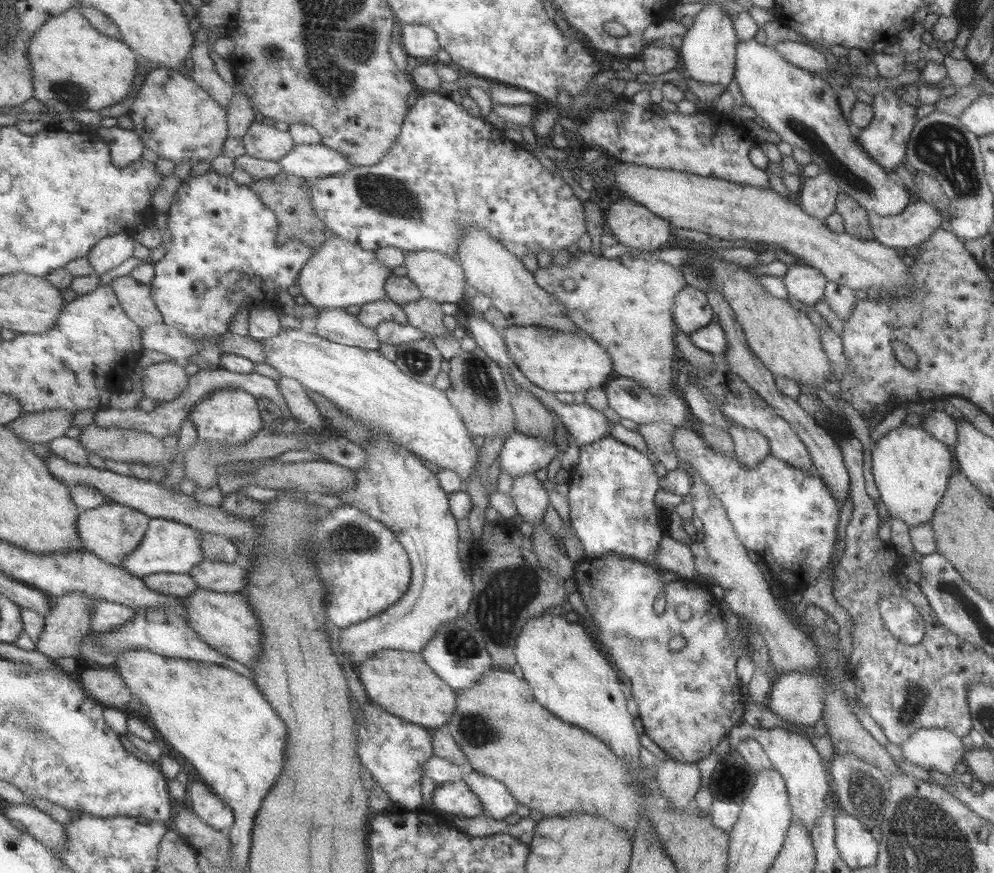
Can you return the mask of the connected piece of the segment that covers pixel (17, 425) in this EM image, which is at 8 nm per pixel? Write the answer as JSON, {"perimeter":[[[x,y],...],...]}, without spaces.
{"perimeter":[[[65,409],[32,413],[12,422],[9,429],[32,446],[34,444],[49,446],[56,438],[68,435],[74,427],[75,415]]]}

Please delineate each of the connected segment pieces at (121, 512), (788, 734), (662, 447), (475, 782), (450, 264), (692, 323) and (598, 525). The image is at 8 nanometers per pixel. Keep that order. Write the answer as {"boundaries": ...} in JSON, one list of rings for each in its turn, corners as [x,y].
{"boundaries":[[[[114,502],[103,504],[100,508],[85,509],[79,521],[78,529],[80,529],[85,548],[95,552],[109,563],[122,567],[125,558],[135,553],[146,540],[153,518],[134,507]]],[[[744,722],[735,726],[729,734],[732,744],[753,738],[762,745],[774,768],[783,775],[793,816],[797,816],[804,828],[811,832],[816,821],[824,814],[829,798],[829,780],[825,764],[816,747],[812,745],[811,737],[800,730],[793,732],[778,726],[771,729],[752,728],[752,725]]],[[[650,422],[638,426],[638,433],[646,441],[648,450],[666,467],[667,471],[676,470],[680,466],[672,445],[674,431],[676,426],[670,422]]],[[[472,769],[467,771],[465,781],[480,796],[490,818],[504,820],[518,812],[521,802],[501,780]]],[[[432,250],[409,251],[406,266],[424,297],[456,304],[468,298],[468,275],[459,258]]],[[[688,285],[675,296],[675,305],[672,309],[677,331],[688,336],[712,324],[712,319],[716,318],[707,294]]],[[[606,437],[579,447],[578,467],[570,478],[569,504],[578,539],[588,557],[612,553],[655,566],[658,542],[664,538],[660,510],[654,503],[659,480],[653,462],[635,447]]]]}

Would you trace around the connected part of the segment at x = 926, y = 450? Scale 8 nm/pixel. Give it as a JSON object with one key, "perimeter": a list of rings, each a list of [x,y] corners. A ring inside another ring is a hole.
{"perimeter":[[[903,422],[900,428],[888,432],[872,446],[872,473],[890,518],[904,520],[909,529],[931,522],[950,483],[953,463],[952,446],[934,439],[922,426],[908,427]]]}

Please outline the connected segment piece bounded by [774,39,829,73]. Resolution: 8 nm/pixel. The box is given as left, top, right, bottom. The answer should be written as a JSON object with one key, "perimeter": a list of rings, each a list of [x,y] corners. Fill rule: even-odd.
{"perimeter":[[[784,39],[784,41],[776,43],[774,50],[787,62],[790,62],[793,66],[798,66],[802,70],[812,71],[813,73],[829,70],[824,54],[803,42]]]}

